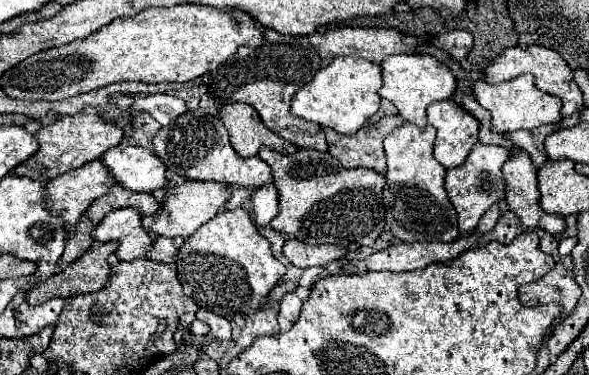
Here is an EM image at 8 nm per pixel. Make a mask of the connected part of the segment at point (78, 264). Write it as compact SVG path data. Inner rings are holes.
M105 242L105 244L99 244L99 246L91 246L79 260L75 260L73 264L65 266L61 272L53 274L51 278L47 278L45 282L37 284L35 288L31 288L27 292L27 302L31 306L35 304L41 304L41 302L47 302L51 298L73 298L73 296L79 296L79 294L89 294L89 292L99 292L107 280L109 280L109 256L117 250L117 242Z

